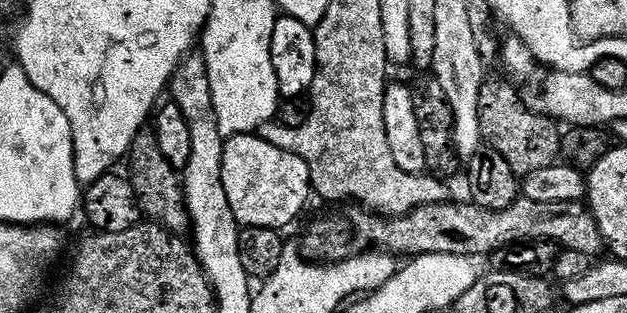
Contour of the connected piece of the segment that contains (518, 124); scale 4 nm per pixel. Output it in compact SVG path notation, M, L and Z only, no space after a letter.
M491 76L480 87L480 131L483 142L489 148L500 151L520 179L559 164L563 130L558 129L558 125L555 118L547 117L541 111L533 113L522 102L517 87L498 77Z

